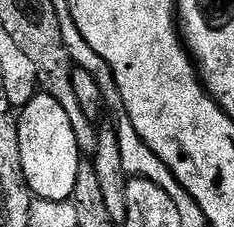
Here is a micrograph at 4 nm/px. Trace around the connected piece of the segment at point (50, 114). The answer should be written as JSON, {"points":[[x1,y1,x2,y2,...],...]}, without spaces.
{"points":[[37,92,27,105,21,106,16,117,18,123,18,146,20,147,20,163,24,171,24,179,31,194,40,201,68,201,74,196,76,175,80,162,80,150,76,131,72,131,72,123,64,112,64,107,52,95]]}

